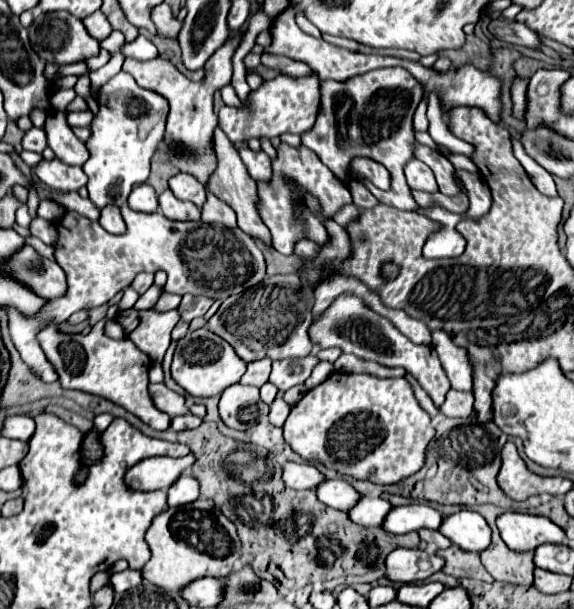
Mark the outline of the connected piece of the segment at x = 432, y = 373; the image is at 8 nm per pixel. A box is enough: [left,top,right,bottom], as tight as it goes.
[309,295,451,409]

